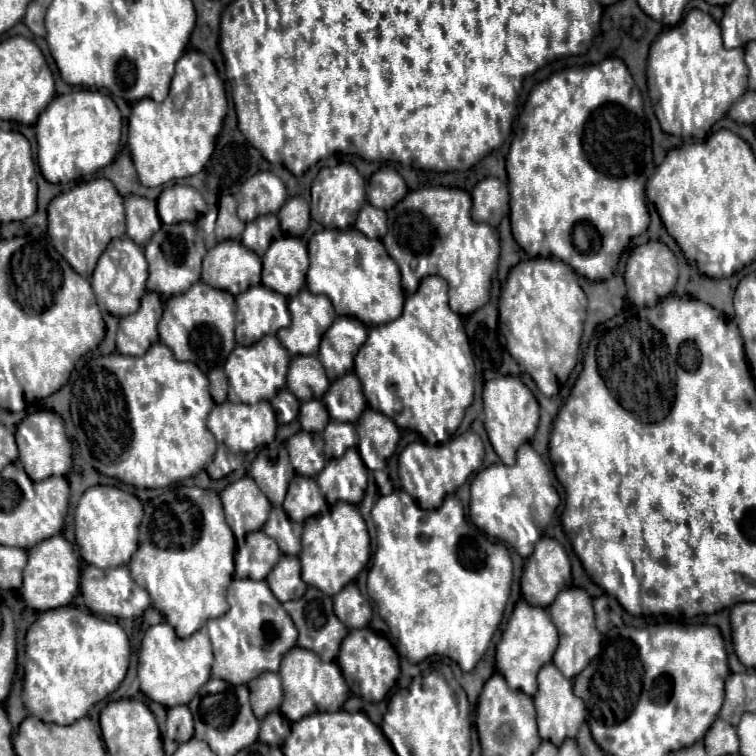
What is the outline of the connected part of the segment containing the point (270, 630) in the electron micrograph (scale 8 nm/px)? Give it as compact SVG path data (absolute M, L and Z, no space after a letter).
M234 580L228 588L228 604L230 610L206 622L212 648L214 648L214 664L212 676L238 684L248 684L252 678L258 678L262 672L278 672L282 656L296 646L296 626L288 612L276 602L276 596L268 590L264 580Z

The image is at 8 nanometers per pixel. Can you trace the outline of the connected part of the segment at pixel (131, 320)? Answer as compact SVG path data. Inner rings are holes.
M146 292L140 308L128 318L120 318L116 350L120 354L142 356L150 344L158 342L158 320L162 318L162 300L158 294Z

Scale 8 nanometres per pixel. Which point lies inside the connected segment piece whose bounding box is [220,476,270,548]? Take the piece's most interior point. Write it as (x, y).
(246, 508)

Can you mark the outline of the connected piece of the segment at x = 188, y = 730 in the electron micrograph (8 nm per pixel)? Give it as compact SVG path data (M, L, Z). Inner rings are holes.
M174 706L168 710L168 722L166 722L166 734L178 742L184 744L194 734L194 722L188 706Z

